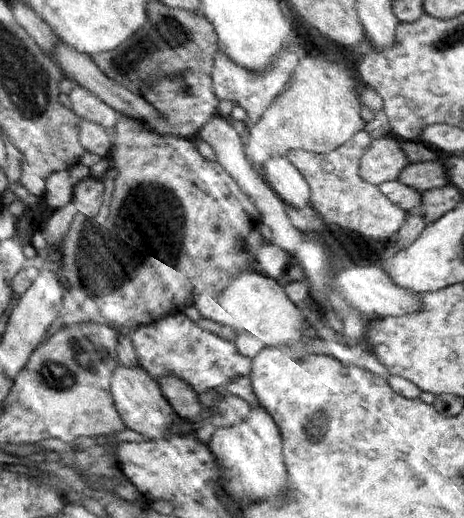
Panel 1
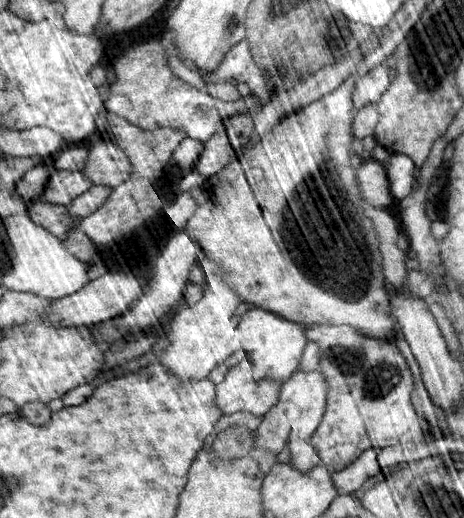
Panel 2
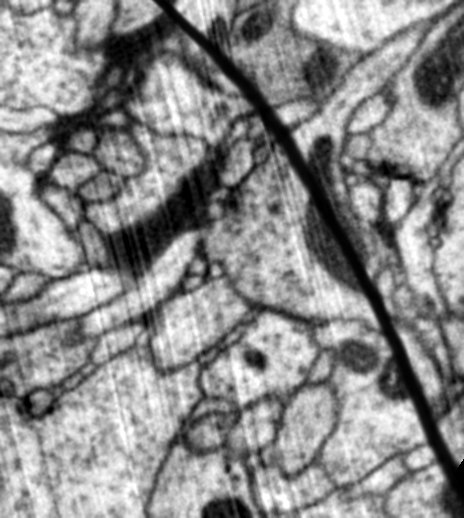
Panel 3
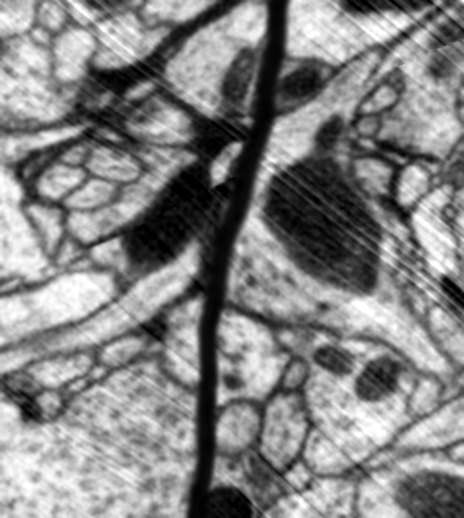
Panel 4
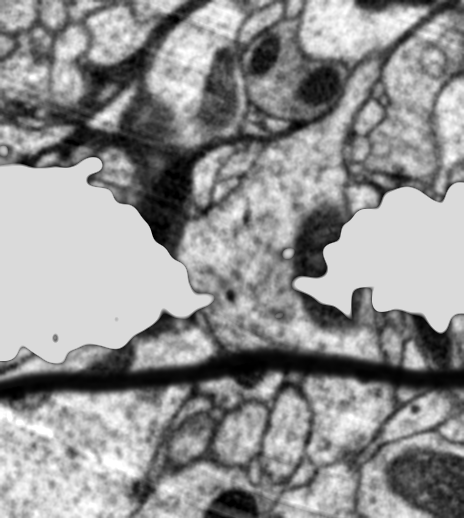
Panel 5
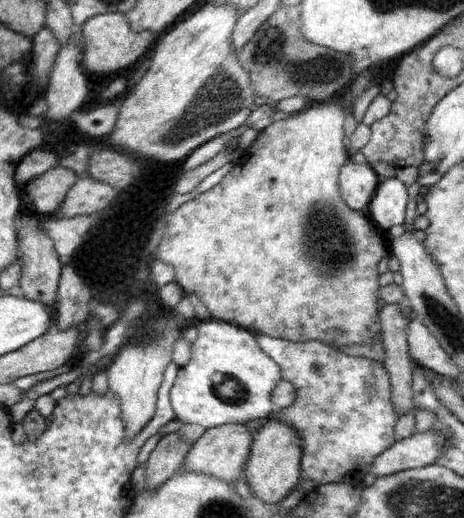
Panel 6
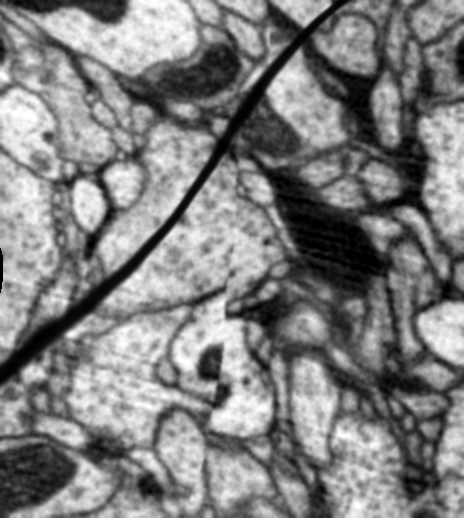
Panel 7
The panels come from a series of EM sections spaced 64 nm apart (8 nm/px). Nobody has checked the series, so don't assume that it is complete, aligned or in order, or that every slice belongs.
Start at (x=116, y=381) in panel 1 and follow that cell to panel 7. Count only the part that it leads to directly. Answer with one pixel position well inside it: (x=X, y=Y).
(x=180, y=447)

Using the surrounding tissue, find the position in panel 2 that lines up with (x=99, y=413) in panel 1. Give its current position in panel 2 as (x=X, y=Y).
(x=342, y=415)

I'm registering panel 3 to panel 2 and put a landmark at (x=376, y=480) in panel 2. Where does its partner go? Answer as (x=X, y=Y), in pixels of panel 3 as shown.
(x=409, y=483)

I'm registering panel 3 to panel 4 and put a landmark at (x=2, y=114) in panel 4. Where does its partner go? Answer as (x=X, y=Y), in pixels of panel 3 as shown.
(x=17, y=99)

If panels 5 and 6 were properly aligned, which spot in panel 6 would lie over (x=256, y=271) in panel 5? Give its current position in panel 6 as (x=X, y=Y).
(x=250, y=232)

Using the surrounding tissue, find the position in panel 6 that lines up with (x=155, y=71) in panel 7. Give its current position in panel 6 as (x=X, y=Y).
(x=333, y=62)

